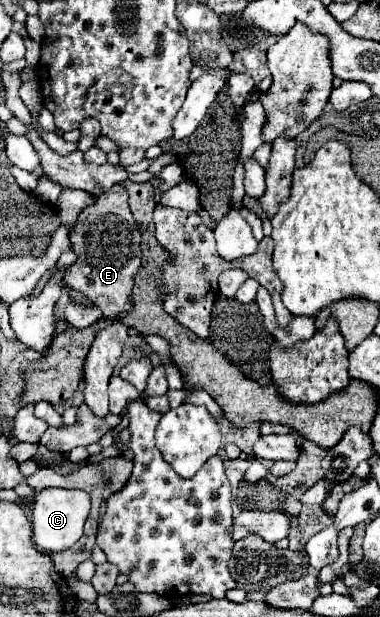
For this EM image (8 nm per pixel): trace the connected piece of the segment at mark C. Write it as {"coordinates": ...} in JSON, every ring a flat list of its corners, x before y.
{"coordinates":[[44,489,40,493,34,491,34,509,32,509,34,543,42,551,62,551,72,547,82,537,82,527,88,513,90,513,90,497,86,491,70,491,70,489]]}

